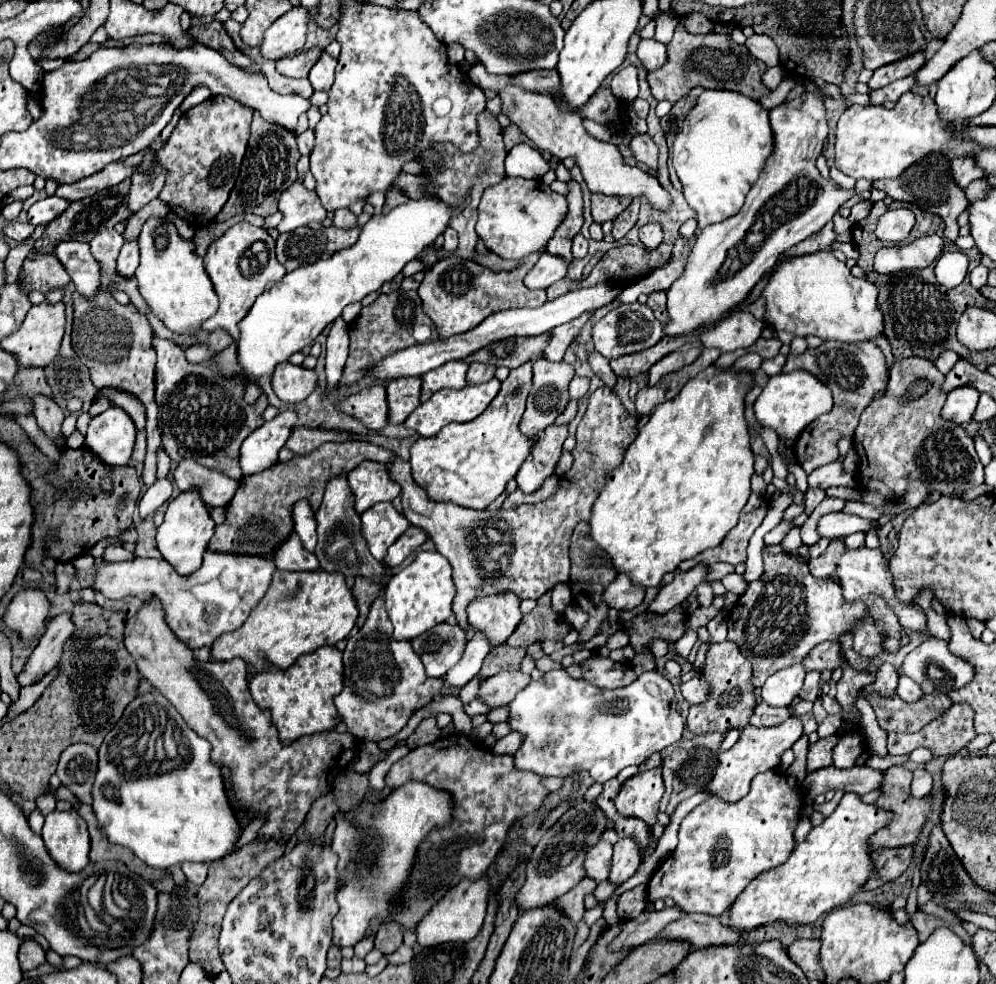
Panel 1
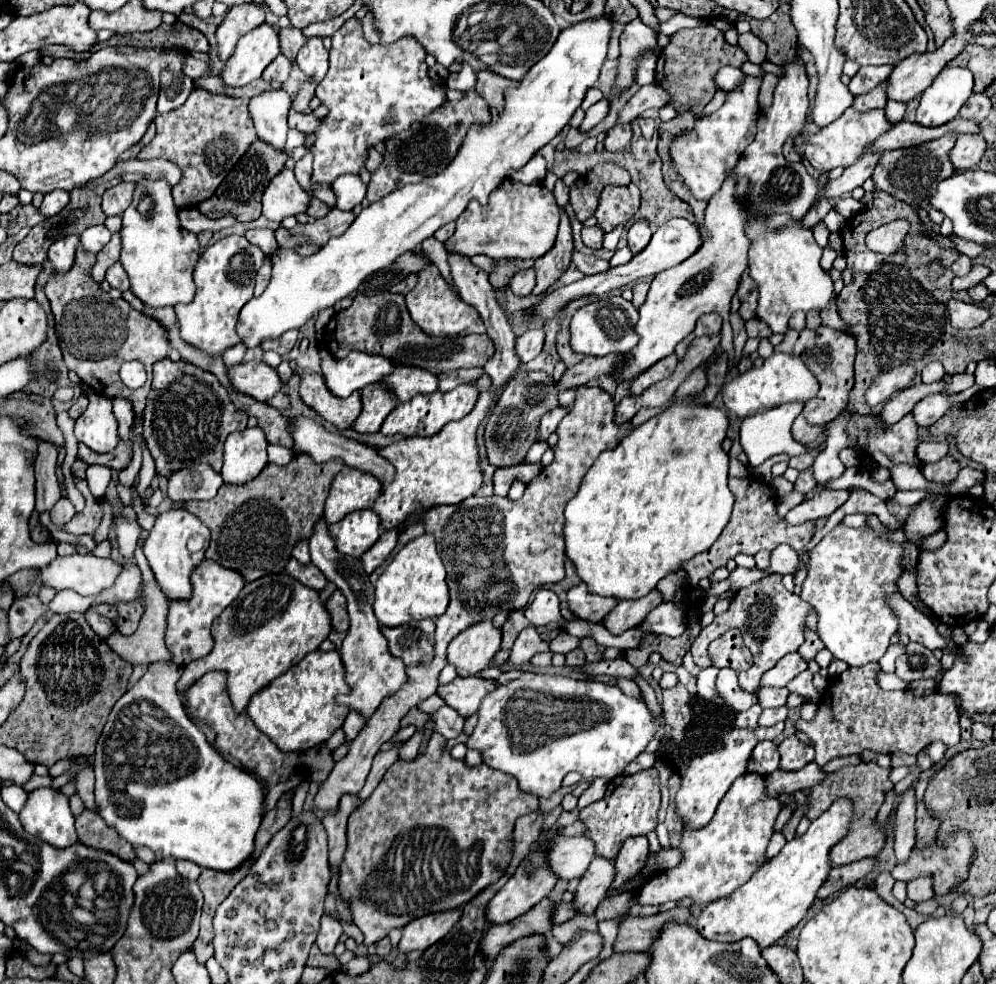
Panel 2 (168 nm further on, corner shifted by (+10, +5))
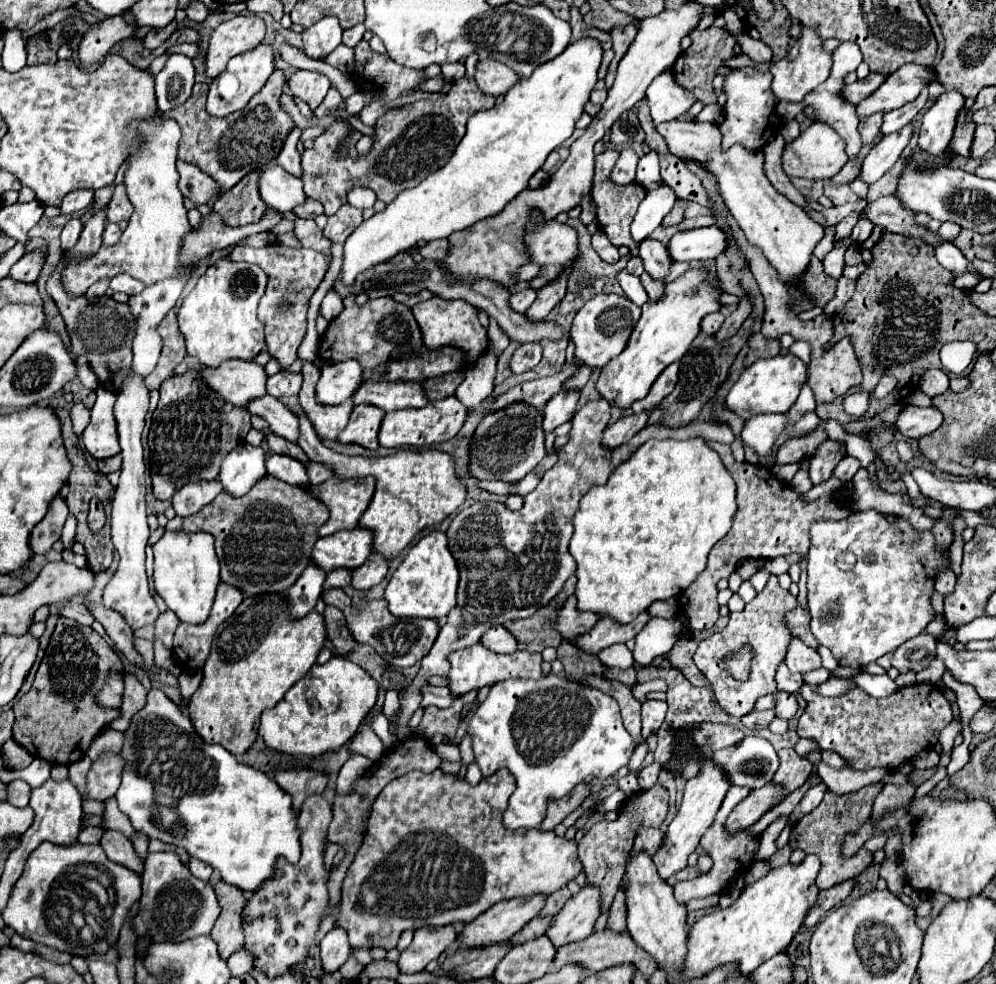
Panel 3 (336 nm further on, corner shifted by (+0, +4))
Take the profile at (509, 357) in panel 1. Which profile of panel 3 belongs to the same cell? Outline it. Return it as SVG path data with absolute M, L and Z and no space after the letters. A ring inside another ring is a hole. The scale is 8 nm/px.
M351 296L343 300L343 312L331 320L329 328L319 340L319 358L325 362L357 360L363 368L363 382L381 380L427 380L441 376L445 372L457 372L463 366L465 354L455 348L441 348L439 352L429 352L421 344L419 326L411 314L411 308L395 302L393 298L377 298L359 306Z

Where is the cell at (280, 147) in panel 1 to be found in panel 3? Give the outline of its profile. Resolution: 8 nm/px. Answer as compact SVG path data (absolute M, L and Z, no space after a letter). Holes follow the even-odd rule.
M257 170L247 174L231 190L223 192L213 202L213 210L217 210L217 214L221 214L229 226L247 226L259 222L265 212L265 204L257 196Z

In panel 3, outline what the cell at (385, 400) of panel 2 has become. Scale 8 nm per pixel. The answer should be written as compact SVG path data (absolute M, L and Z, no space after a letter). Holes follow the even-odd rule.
M357 406L351 412L349 424L345 430L339 432L337 440L339 444L359 444L369 450L377 450L377 428L381 426L383 412L379 408L369 406Z

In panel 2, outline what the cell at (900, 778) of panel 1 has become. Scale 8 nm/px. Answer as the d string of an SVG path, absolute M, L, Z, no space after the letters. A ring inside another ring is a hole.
M869 761L869 763L859 763L855 767L843 767L835 773L831 773L831 783L827 783L827 787L813 787L809 791L809 809L807 809L807 817L813 821L817 819L821 813L825 813L829 809L829 805L839 799L839 797L851 797L855 803L855 819L851 823L851 831L847 833L847 837L843 841L839 841L833 849L831 849L831 865L845 865L851 861L859 861L865 857L875 857L883 845L885 845L885 837L887 831L883 825L877 823L877 813L879 807L885 801L885 793L893 787L893 783L889 781L889 773L891 769L883 769L877 763Z

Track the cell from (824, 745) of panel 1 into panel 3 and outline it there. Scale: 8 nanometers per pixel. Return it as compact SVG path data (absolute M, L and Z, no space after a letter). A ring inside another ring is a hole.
M785 748L777 752L779 756L779 770L773 776L773 784L781 784L783 792L789 794L793 790L797 790L799 786L803 786L803 782L809 778L813 764L801 756L797 756L797 752L793 748Z

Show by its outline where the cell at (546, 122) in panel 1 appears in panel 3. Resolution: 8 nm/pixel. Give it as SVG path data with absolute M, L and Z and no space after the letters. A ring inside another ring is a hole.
M483 58L477 62L475 68L475 82L477 86L491 96L501 96L505 94L511 86L515 86L519 76L505 64L493 60L493 58Z

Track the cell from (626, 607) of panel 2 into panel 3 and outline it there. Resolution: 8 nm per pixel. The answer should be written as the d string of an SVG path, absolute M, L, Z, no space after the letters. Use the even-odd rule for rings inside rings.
M643 612L631 624L613 624L613 620L599 620L589 632L581 634L573 646L585 654L599 654L617 642L627 642L637 636L637 632L649 622L649 614Z

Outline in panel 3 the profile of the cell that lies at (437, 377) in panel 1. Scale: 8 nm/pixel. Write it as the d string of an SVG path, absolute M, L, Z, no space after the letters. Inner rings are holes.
M363 382L351 396L353 406L371 404L383 412L403 410L403 408L421 408L429 400L421 396L419 382Z

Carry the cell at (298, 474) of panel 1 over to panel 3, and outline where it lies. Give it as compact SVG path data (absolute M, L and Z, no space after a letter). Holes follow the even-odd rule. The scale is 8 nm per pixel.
M263 476L241 498L221 492L201 512L185 518L183 530L211 534L221 564L221 582L239 588L245 596L259 596L283 592L301 576L309 566L309 548L317 542L315 532L325 524L327 514L307 488Z

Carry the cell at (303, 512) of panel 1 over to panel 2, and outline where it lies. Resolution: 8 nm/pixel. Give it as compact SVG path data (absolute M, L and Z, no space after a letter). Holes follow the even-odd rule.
M307 539L297 541L297 545L293 547L293 557L299 559L301 563L309 563L309 545L307 545Z

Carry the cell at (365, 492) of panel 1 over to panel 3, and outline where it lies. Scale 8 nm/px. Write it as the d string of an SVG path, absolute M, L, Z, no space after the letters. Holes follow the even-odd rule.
M365 476L361 480L345 482L329 478L321 486L311 486L311 492L329 510L329 520L317 530L319 538L323 538L339 530L351 530L357 526L357 516L365 512L373 496L373 478Z

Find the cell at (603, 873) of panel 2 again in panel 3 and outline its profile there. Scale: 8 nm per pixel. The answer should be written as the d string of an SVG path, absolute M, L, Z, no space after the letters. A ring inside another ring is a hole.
M593 886L581 888L579 894L571 896L559 914L553 918L545 936L553 942L555 948L585 940L593 934L593 924L599 918L601 896Z

